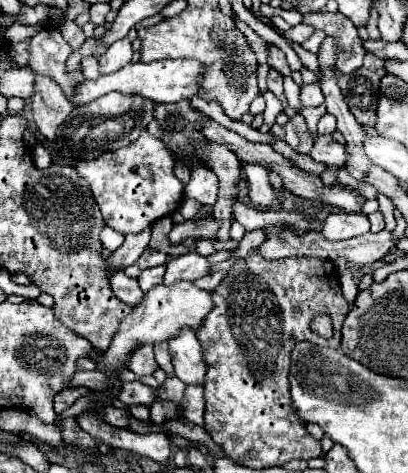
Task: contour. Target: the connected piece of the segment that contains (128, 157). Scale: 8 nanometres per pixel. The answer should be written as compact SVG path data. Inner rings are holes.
M143 130L141 136L133 144L127 144L115 152L107 152L95 160L83 160L75 168L79 176L83 176L89 182L93 196L105 218L105 224L121 234L137 234L137 232L147 230L155 220L169 216L179 208L181 204L179 200L183 198L183 184L175 178L173 166L175 166L175 158L165 148L165 144L159 138L153 138L147 130Z

